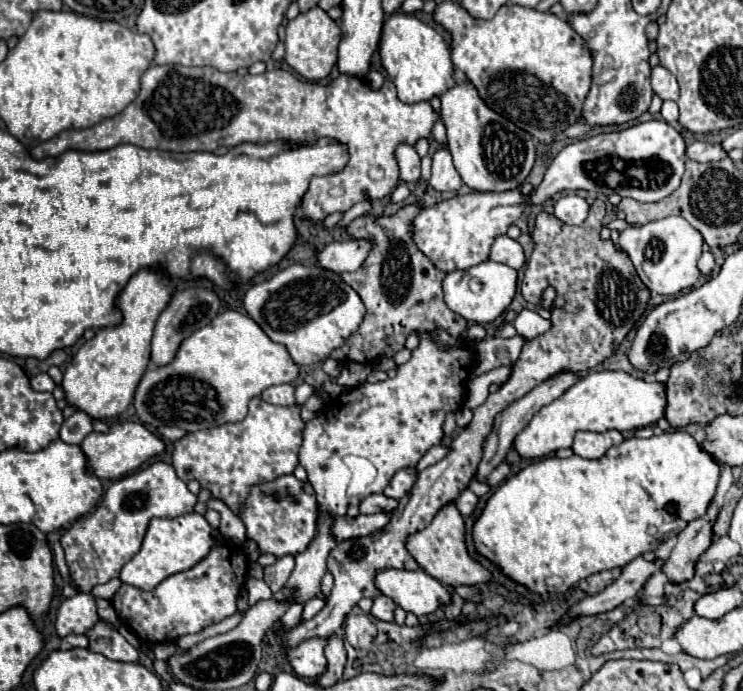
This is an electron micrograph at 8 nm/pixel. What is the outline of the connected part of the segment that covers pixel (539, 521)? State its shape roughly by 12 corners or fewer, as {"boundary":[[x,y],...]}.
{"boundary":[[687,432],[501,482],[477,552],[535,592],[623,568],[705,516]]}

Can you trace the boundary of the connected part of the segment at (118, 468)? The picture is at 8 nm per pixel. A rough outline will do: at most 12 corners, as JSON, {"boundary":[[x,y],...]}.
{"boundary":[[141,422],[91,432],[89,470],[115,480],[165,452]]}

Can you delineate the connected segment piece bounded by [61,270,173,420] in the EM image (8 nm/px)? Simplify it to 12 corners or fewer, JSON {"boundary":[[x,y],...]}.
{"boundary":[[163,272],[129,280],[123,324],[101,328],[63,374],[69,406],[123,414],[149,366]]}

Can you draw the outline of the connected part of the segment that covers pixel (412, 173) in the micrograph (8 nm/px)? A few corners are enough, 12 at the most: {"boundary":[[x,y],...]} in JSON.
{"boundary":[[401,144],[395,152],[401,180],[421,178],[421,158],[415,146]]}

